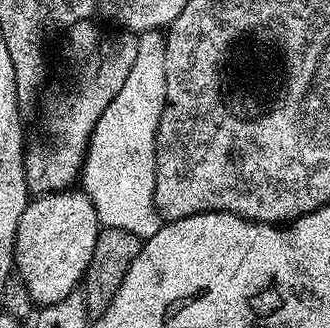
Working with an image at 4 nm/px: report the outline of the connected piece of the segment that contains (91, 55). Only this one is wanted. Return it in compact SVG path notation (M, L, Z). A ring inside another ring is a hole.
M84 20L69 28L68 45L75 53L74 89L49 97L44 107L44 135L48 143L29 142L24 152L24 172L33 196L69 190L79 180L94 125L98 125L98 117L106 113L106 105L114 101L134 65L138 41L135 34L122 31L116 33L120 35L102 38L95 27L91 20Z

